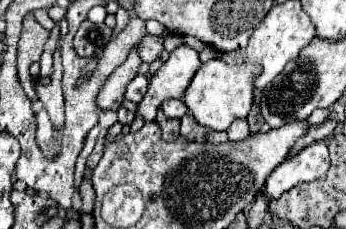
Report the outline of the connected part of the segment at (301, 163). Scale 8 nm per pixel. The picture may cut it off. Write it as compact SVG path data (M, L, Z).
M324 141L312 143L306 149L302 149L296 157L286 159L282 165L276 167L272 175L266 179L262 193L270 203L298 183L314 181L322 177L328 171L328 167L330 167L330 159L328 159L326 143Z

